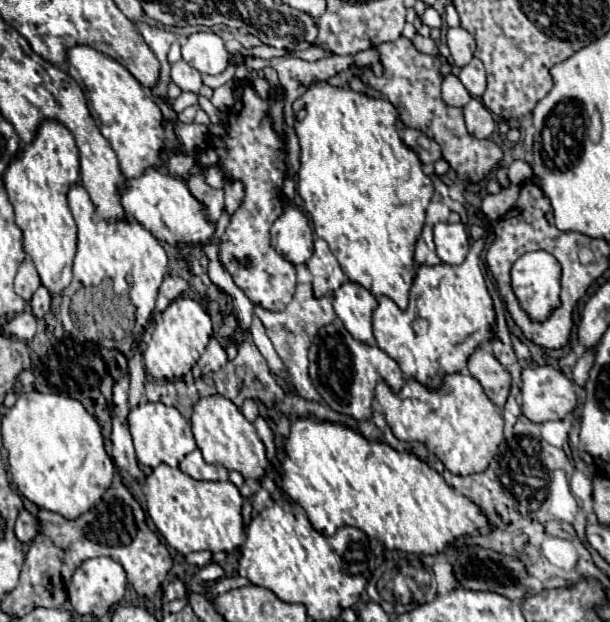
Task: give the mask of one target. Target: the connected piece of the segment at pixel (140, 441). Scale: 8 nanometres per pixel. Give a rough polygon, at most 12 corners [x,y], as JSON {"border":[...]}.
{"border":[[164,403],[126,421],[146,467],[178,467],[196,449],[188,421]]}

